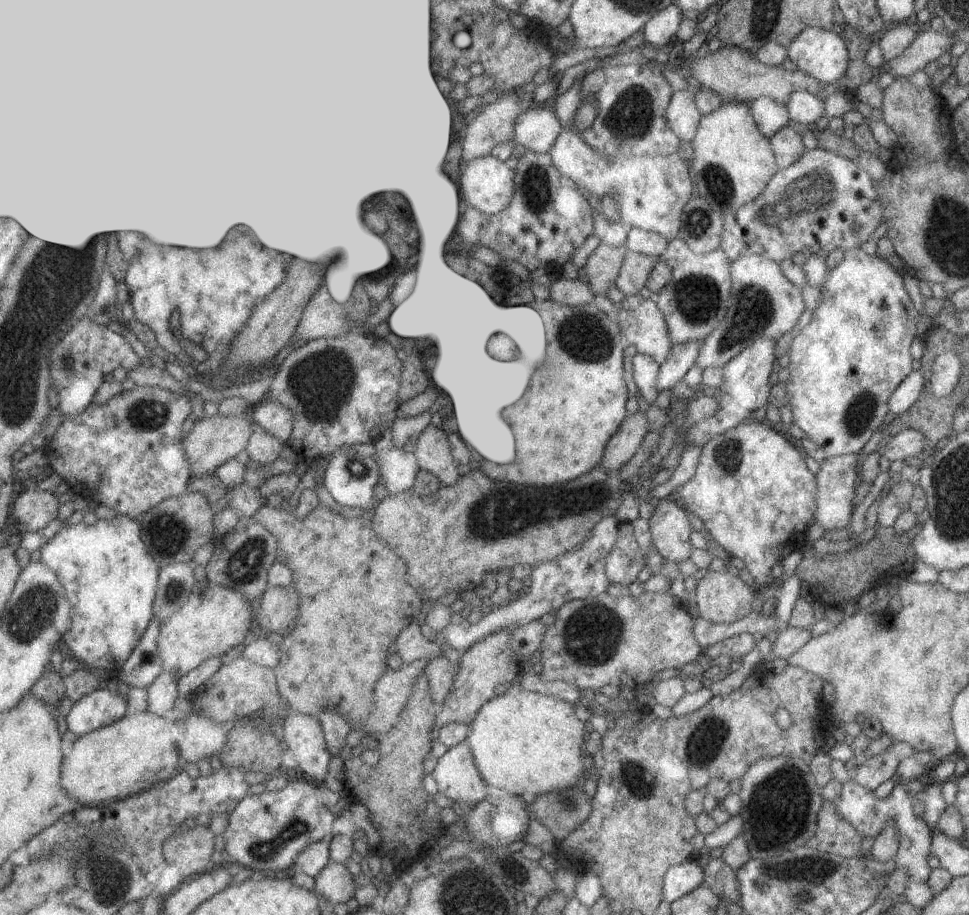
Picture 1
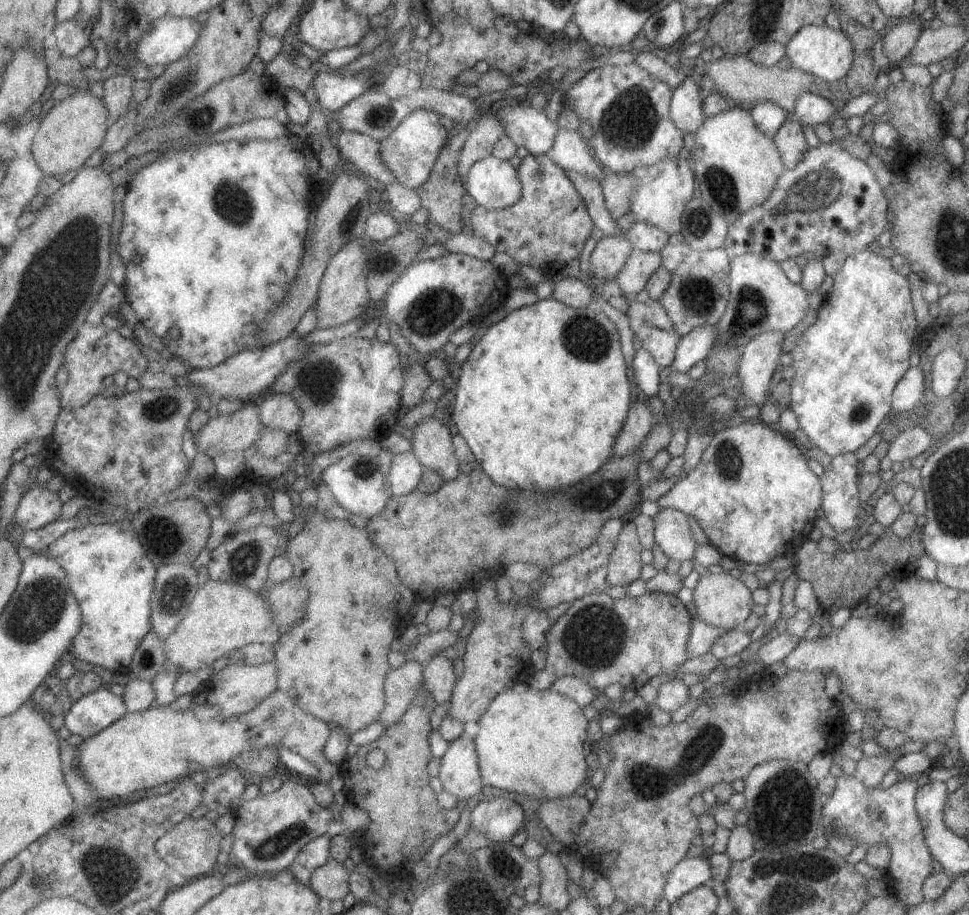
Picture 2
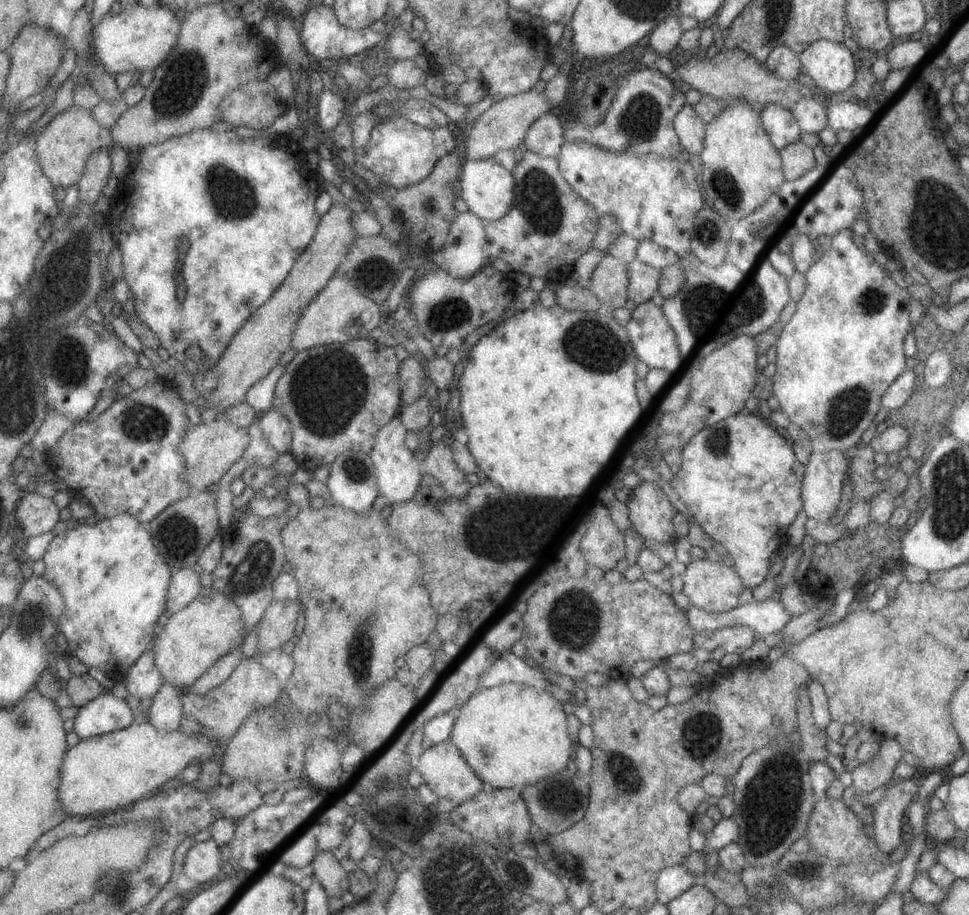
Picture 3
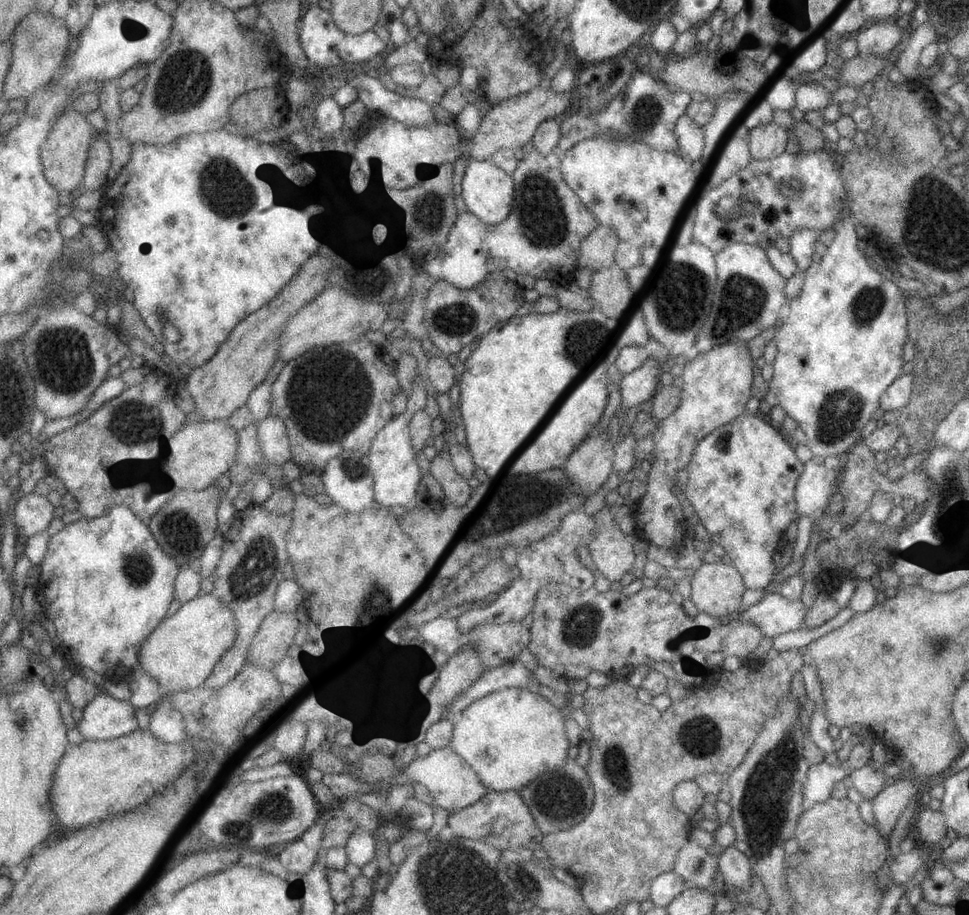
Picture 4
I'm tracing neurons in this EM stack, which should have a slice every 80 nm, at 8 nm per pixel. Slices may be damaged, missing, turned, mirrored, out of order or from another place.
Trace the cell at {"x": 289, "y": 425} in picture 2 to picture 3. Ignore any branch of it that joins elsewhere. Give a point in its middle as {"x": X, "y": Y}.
{"x": 275, "y": 426}

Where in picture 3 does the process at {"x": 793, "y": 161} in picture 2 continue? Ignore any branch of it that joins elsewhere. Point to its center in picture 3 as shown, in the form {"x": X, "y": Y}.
{"x": 797, "y": 159}

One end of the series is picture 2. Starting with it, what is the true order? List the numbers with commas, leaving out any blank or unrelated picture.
2, 1, 3, 4

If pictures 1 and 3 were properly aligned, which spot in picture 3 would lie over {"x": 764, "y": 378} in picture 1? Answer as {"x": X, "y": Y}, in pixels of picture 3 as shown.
{"x": 753, "y": 369}

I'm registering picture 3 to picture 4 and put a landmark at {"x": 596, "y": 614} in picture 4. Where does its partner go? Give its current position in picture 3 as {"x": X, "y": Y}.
{"x": 586, "y": 606}

